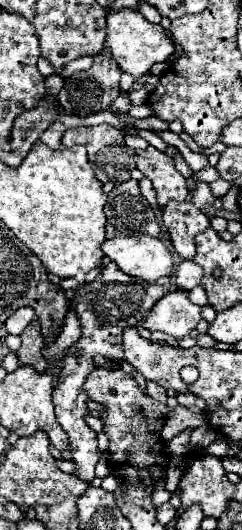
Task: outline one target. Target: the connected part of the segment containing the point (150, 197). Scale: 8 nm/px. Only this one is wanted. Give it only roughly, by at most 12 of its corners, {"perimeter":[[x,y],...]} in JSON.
{"perimeter":[[142,177],[138,181],[144,199],[156,209],[160,217],[160,207],[156,203],[150,179]]}

